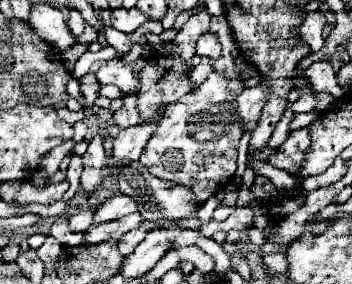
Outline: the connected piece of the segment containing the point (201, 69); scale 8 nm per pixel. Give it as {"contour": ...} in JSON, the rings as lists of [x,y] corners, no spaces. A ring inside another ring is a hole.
{"contour":[[[197,65],[197,67],[193,67],[193,71],[189,73],[191,77],[191,81],[195,81],[197,85],[201,85],[205,79],[207,79],[207,75],[213,71],[213,67],[211,65]]]}

